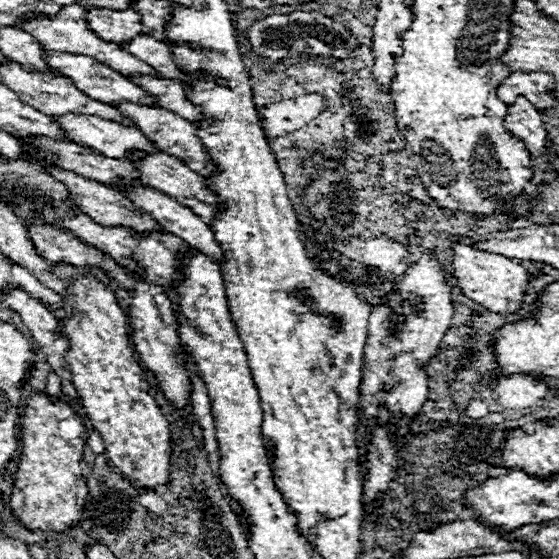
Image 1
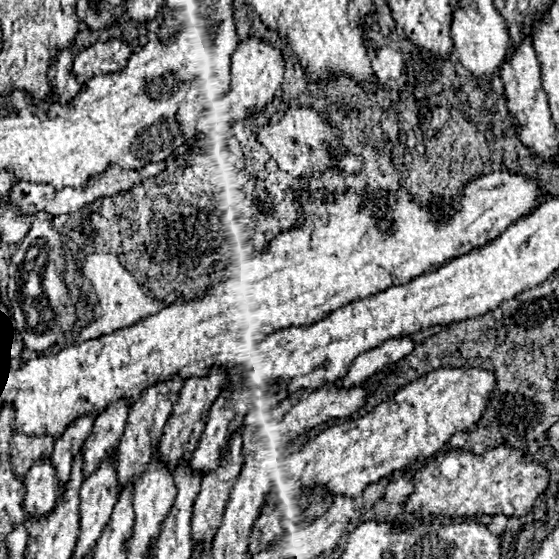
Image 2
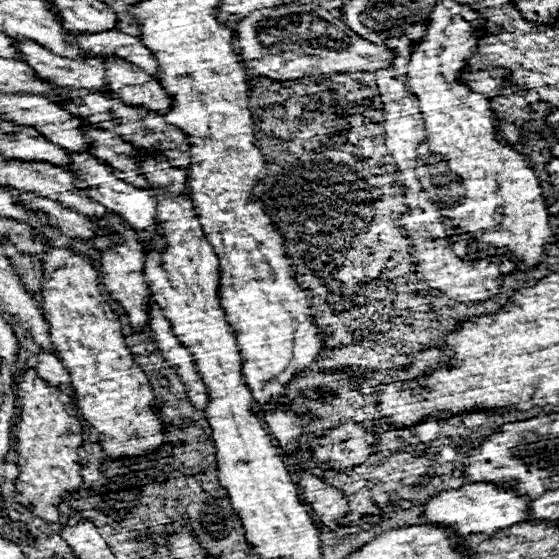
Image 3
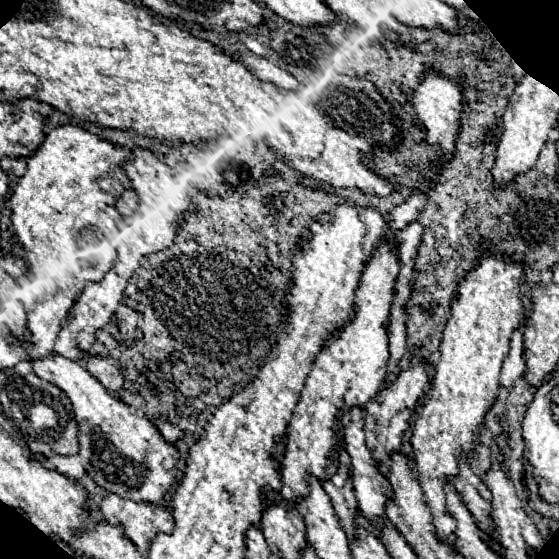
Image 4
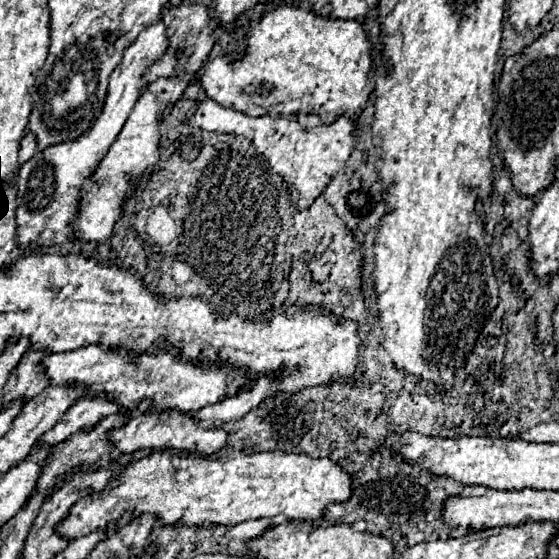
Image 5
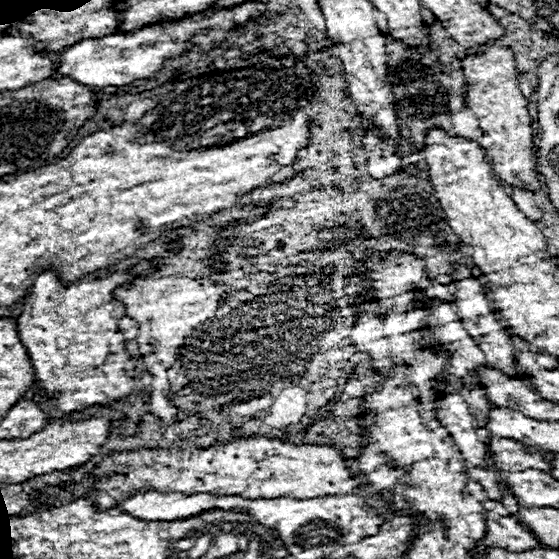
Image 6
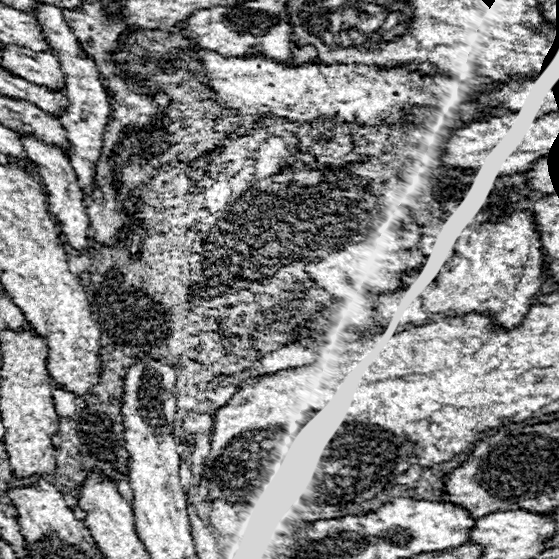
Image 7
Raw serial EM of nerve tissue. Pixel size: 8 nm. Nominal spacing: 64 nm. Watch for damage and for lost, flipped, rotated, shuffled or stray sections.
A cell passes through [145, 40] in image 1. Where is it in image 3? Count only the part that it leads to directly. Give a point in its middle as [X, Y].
[127, 47]

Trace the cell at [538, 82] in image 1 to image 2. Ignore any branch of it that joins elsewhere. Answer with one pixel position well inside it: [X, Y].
[61, 75]

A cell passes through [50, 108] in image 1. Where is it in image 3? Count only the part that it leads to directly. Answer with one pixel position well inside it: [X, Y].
[1, 76]

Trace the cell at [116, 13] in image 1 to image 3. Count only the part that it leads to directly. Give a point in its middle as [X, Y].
[79, 13]

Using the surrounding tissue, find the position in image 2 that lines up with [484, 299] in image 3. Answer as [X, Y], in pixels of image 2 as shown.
[277, 68]

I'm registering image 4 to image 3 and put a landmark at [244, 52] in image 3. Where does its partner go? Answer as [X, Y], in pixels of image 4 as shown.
[167, 474]

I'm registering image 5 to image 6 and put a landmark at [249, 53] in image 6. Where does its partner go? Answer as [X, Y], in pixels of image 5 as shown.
[494, 359]

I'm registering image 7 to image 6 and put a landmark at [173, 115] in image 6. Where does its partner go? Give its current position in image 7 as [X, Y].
[381, 461]

